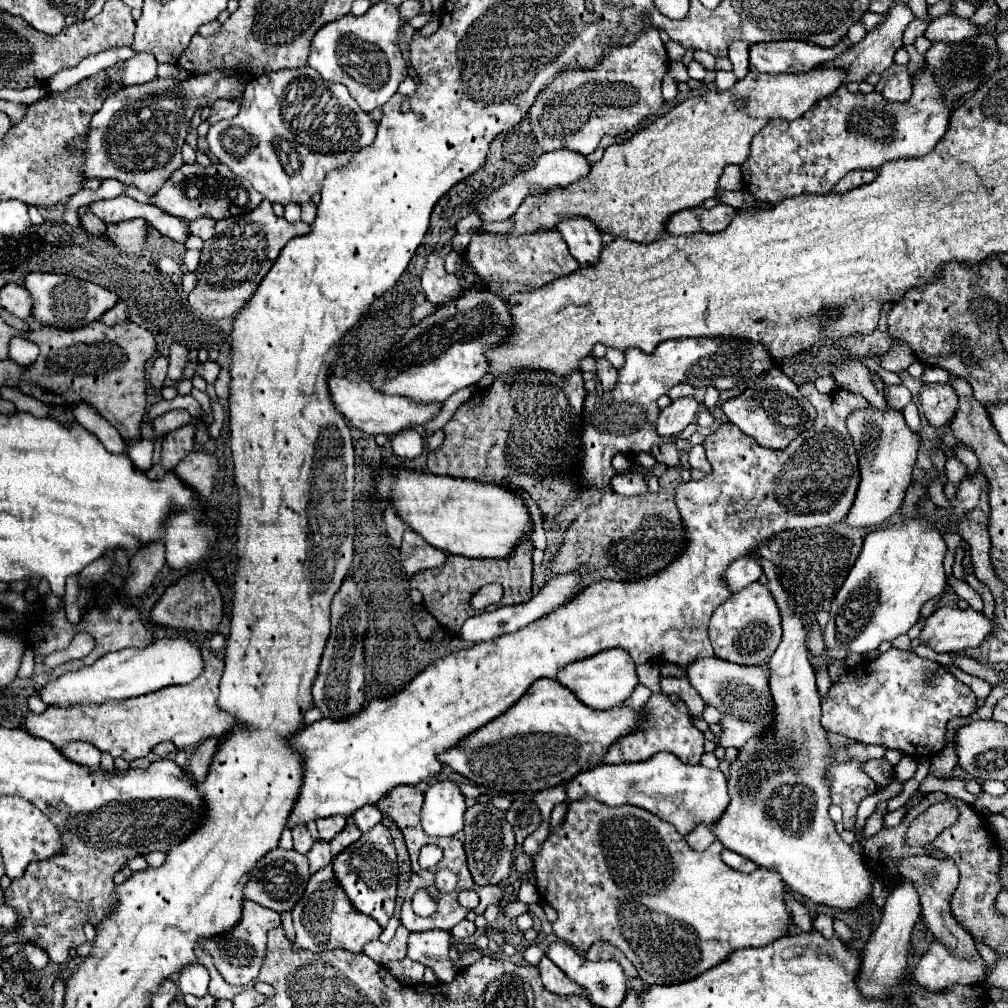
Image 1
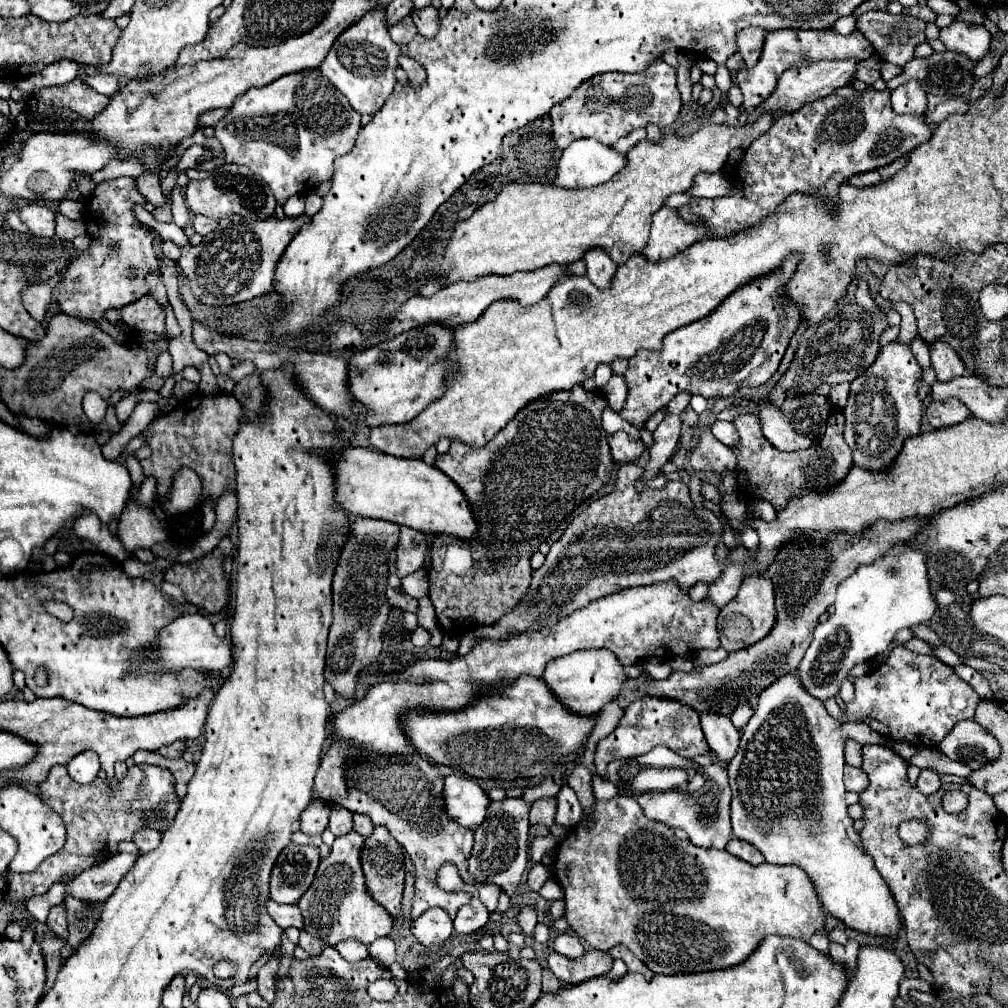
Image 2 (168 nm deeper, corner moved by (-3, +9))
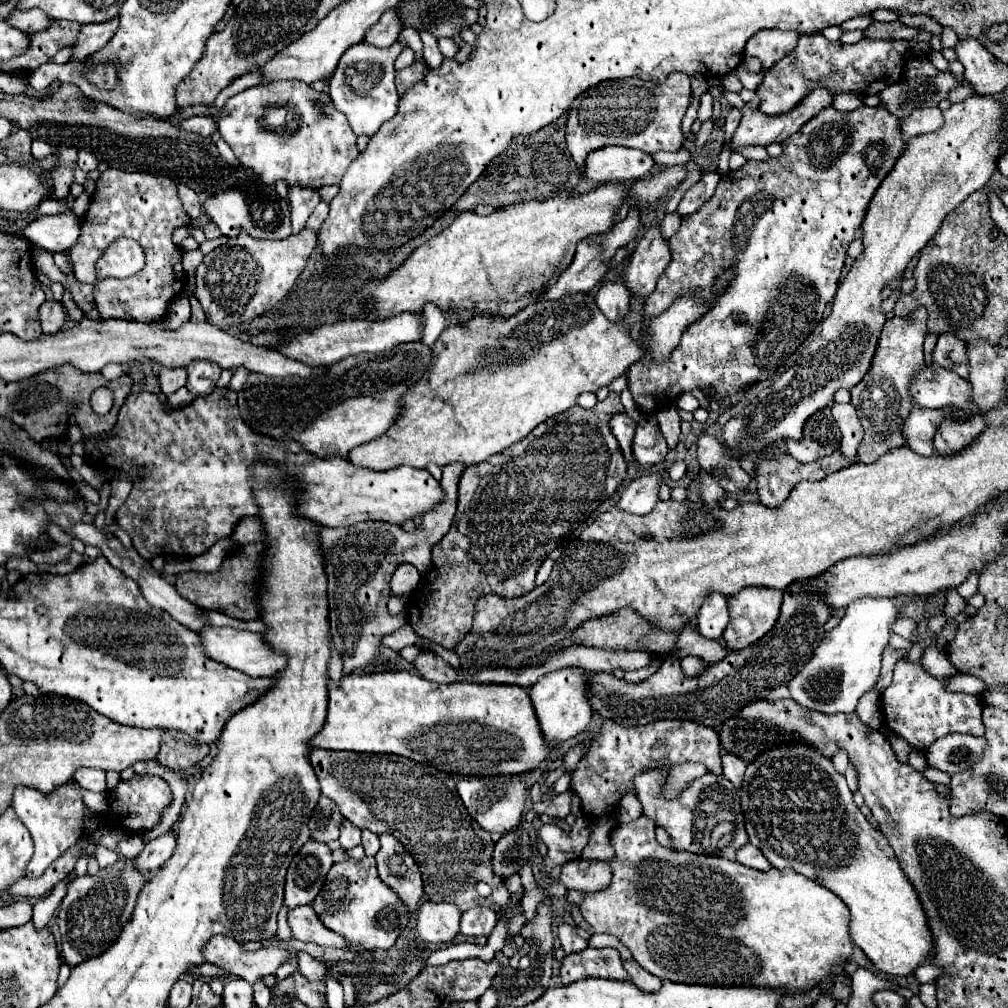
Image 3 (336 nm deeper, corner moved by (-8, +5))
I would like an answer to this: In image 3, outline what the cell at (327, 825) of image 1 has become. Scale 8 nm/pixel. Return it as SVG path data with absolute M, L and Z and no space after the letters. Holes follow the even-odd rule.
M344 820L342 828L340 828L340 844L344 850L352 850L354 846L360 844L360 836L362 836L362 830L356 828L352 822Z

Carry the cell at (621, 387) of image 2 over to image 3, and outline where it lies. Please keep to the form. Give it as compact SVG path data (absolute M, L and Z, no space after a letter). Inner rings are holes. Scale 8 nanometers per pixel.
M616 414L610 422L610 428L612 428L612 434L616 436L616 440L620 442L626 462L630 466L636 464L634 456L632 456L632 440L634 440L634 430L636 430L634 420L628 414Z

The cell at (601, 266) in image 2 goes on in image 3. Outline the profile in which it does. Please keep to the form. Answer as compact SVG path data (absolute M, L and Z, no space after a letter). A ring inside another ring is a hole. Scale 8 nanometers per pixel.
M606 282L596 294L596 304L610 322L624 320L628 316L630 294L622 282Z

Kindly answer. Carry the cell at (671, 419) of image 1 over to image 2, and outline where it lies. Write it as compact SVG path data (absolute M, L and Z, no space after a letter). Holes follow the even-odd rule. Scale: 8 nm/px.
M681 414L665 416L663 422L653 432L655 444L651 446L651 460L643 472L643 478L651 478L651 476L659 474L661 466L669 460L669 456L673 454L673 450L679 442L679 432L681 432Z

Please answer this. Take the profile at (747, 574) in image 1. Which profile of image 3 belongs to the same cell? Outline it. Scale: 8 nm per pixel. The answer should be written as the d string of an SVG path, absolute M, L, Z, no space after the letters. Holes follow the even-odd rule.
M710 596L704 600L700 612L698 612L698 634L710 640L720 640L722 632L730 620L728 616L728 598L726 596Z

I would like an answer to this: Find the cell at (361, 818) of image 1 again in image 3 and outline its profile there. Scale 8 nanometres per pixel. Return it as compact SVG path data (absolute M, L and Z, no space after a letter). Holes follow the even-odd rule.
M362 832L362 846L366 850L366 854L374 856L378 850L380 850L380 842L378 842L378 836L372 834L372 832Z

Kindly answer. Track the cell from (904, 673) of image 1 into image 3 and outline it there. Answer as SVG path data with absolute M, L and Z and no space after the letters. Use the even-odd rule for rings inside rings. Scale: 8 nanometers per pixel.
M900 660L896 664L894 680L882 694L882 708L890 730L900 734L916 750L926 750L934 740L952 732L984 736L982 700L970 694L948 692L946 680L926 674L918 662L910 664Z

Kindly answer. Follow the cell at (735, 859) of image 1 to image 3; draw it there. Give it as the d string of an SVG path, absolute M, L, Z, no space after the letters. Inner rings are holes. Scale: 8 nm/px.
M746 844L744 848L740 848L736 852L736 860L748 868L754 868L754 870L770 870L770 862L764 858L764 854L752 846L752 844Z

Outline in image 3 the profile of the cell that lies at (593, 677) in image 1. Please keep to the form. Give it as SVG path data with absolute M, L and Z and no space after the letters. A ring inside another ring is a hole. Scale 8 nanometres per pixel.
M564 668L542 676L532 688L528 688L536 718L540 722L540 732L548 744L558 744L570 740L586 730L592 718L592 708L586 694L586 672L580 668Z

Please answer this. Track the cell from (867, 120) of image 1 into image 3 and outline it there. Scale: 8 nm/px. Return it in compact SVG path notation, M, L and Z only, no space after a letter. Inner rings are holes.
M860 106L854 112L824 108L800 132L782 142L782 148L784 154L780 158L770 158L768 162L748 160L742 170L724 174L704 208L692 216L684 216L680 230L668 240L672 260L644 304L648 319L662 314L678 296L690 296L692 290L712 292L714 280L726 270L734 270L734 278L716 298L716 308L710 308L684 330L682 342L672 350L668 360L652 362L642 356L628 368L630 392L640 410L656 410L678 394L704 386L714 386L716 398L732 396L746 384L768 380L786 362L790 350L794 352L808 338L822 320L824 308L832 302L848 244L856 240L866 208L906 148L906 140L900 136L896 118L888 116L880 106Z

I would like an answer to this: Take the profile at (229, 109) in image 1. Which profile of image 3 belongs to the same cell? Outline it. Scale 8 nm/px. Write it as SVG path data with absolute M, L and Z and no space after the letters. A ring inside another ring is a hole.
M188 116L180 122L180 128L200 136L210 136L216 130L216 120L210 116Z

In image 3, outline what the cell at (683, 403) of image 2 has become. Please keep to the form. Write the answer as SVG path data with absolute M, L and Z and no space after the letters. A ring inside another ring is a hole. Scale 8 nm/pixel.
M672 404L672 406L666 406L662 410L658 410L656 414L658 418L658 424L660 424L660 430L666 438L666 444L670 450L674 450L678 446L678 436L680 436L680 416L678 416L678 408Z

